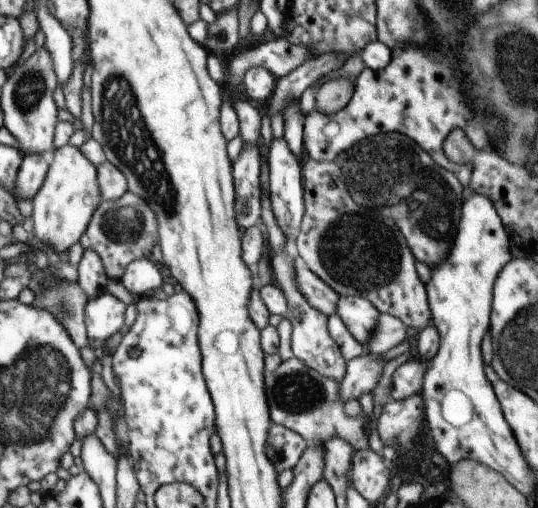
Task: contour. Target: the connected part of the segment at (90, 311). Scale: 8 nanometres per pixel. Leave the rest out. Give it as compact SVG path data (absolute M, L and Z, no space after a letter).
M110 292L91 300L87 306L87 324L93 349L102 351L107 342L125 328L127 311L128 305Z

